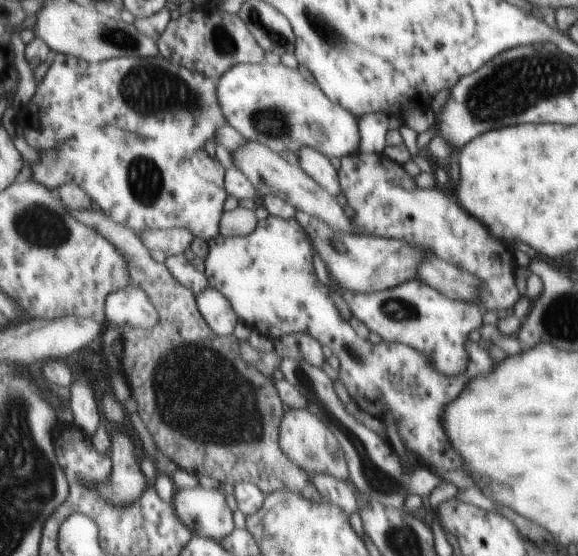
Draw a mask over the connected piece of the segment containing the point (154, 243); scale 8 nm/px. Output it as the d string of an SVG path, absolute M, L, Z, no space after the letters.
M147 228L140 234L140 239L148 251L164 253L166 257L177 255L190 247L192 231L190 229Z

